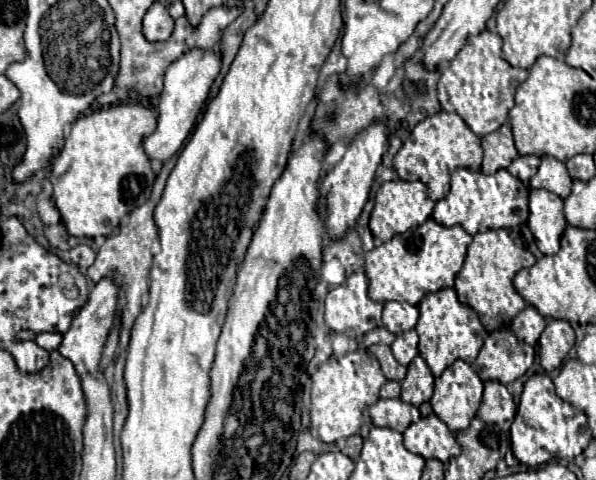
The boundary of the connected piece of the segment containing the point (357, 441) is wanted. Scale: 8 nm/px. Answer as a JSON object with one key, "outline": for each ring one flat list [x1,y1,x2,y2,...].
{"outline":[[359,434,355,436,349,436,347,440,341,440,339,446,341,446,341,452,347,454,351,460,357,460,361,456,361,444,363,444,363,438]]}

